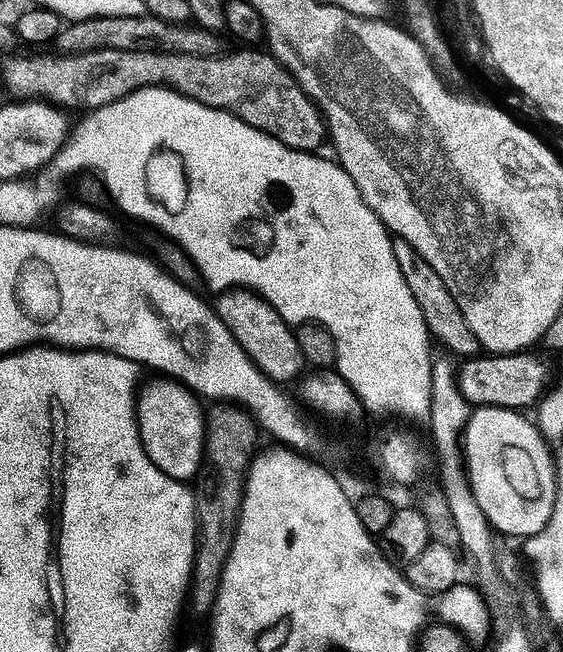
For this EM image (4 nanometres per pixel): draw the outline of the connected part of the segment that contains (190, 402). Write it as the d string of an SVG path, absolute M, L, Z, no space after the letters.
M156 378L153 384L145 383L139 389L136 401L136 421L140 423L140 437L144 443L146 454L162 474L175 480L192 482L200 472L200 467L206 464L205 439L206 439L206 408L198 399L195 392L185 388L167 378Z

